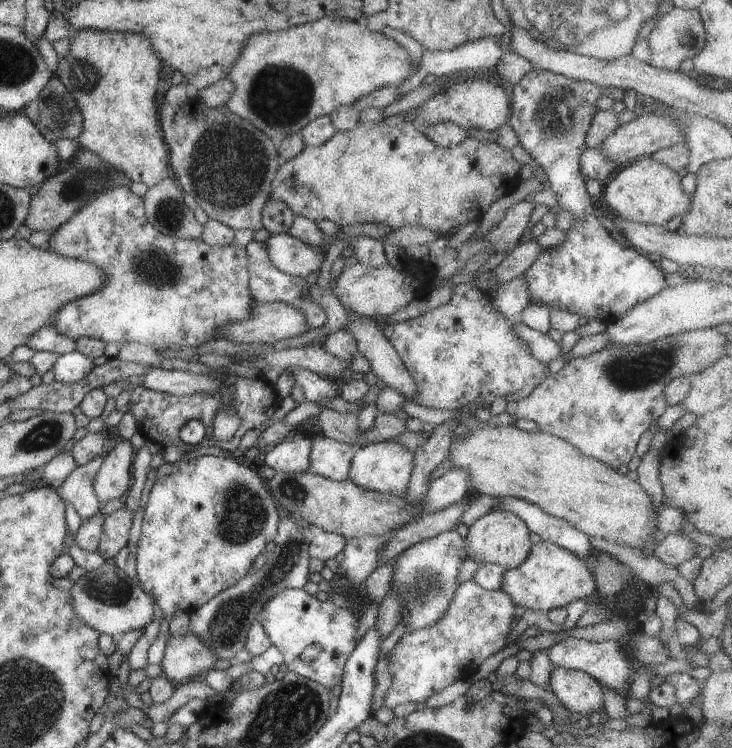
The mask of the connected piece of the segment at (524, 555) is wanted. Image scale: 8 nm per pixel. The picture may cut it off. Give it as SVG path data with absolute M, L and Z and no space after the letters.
M494 510L480 516L469 526L465 539L468 557L477 563L496 563L511 569L520 566L528 558L531 551L530 529L516 514L506 510Z

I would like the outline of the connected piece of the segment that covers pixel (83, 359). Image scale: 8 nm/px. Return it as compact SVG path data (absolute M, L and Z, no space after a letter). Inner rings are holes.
M76 350L59 355L52 372L54 378L62 384L80 382L95 367L93 359Z

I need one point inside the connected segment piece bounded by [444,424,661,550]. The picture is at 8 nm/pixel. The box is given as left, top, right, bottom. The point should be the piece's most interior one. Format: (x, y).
(545, 470)

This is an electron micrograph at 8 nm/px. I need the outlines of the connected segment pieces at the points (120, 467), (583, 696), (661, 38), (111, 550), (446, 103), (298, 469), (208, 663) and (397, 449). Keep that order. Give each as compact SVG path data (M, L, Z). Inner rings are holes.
M124 439L107 453L94 477L94 490L101 504L120 498L130 486L130 467L135 459L133 444Z
M553 667L550 690L570 712L590 716L596 710L604 712L601 684L581 670Z
M674 7L664 14L650 33L648 45L652 51L650 65L664 71L679 71L685 59L692 59L705 46L705 29L698 9Z
M126 505L104 518L104 530L98 544L98 553L104 559L114 558L128 544L132 518L134 514L126 508Z
M468 78L468 80L455 82L446 90L432 95L426 102L416 110L414 124L436 124L438 122L450 121L467 131L470 128L477 130L493 131L507 123L509 120L510 104L507 90L504 86L494 84L486 79Z
M301 436L299 439L284 439L267 449L264 464L276 472L301 473L310 468L310 450L312 439Z
M190 630L178 635L172 634L168 638L162 659L162 674L172 682L187 683L194 676L203 675L214 668L218 656Z
M394 440L361 447L355 451L353 456L349 479L364 490L402 496L405 494L412 472L414 472L414 453L410 448Z

